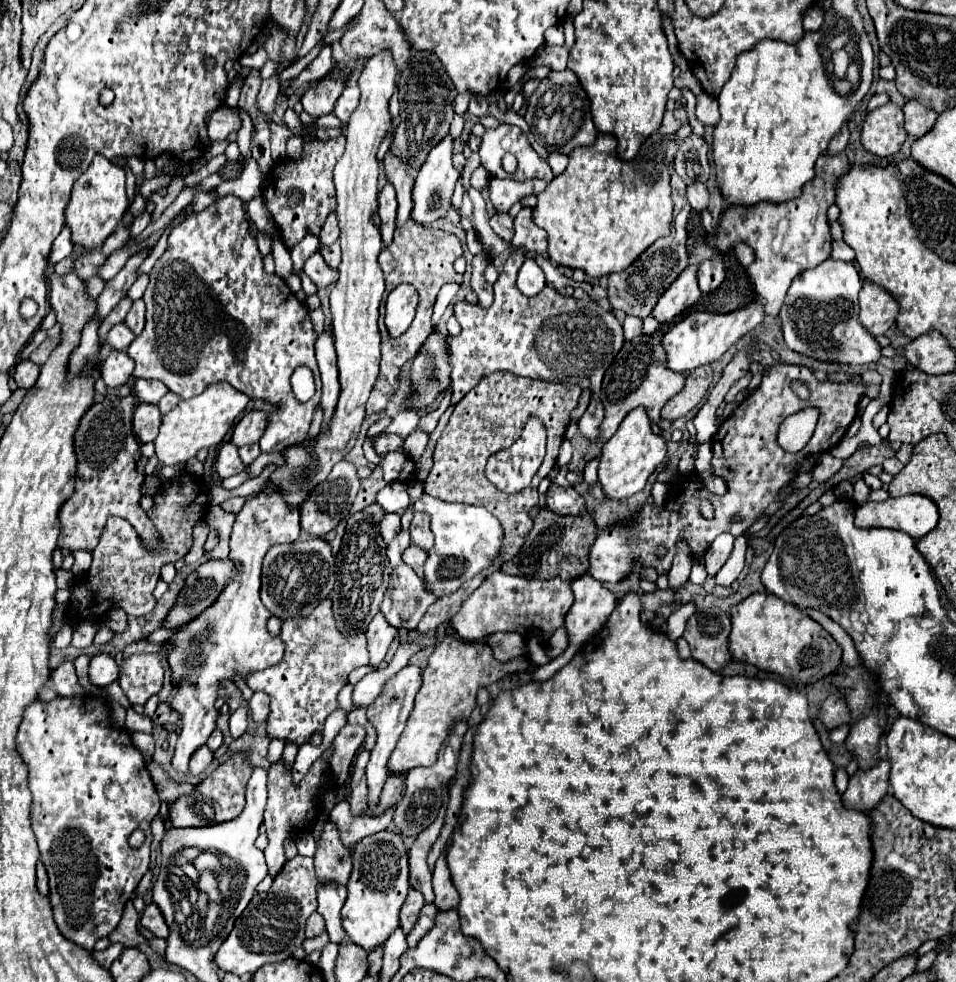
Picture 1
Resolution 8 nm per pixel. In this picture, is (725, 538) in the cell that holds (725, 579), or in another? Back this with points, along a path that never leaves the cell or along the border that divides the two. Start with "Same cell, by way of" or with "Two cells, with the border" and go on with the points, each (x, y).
Two cells, with the border (717, 576), (717, 574), (720, 572), (720, 569), (724, 566), (724, 563), (726, 563), (728, 557), (731, 555), (735, 538)

